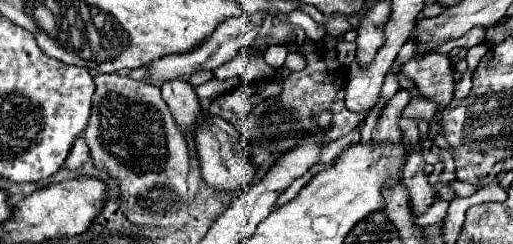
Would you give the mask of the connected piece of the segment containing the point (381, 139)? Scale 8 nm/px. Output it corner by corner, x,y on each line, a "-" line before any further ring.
398,91
386,103
386,107
380,113
378,125
372,131
372,141
376,141
376,143
388,143
388,141
396,143
396,141
402,141
402,131
400,131
396,121
402,115
402,109
408,105
408,101
410,101
410,93
408,91

